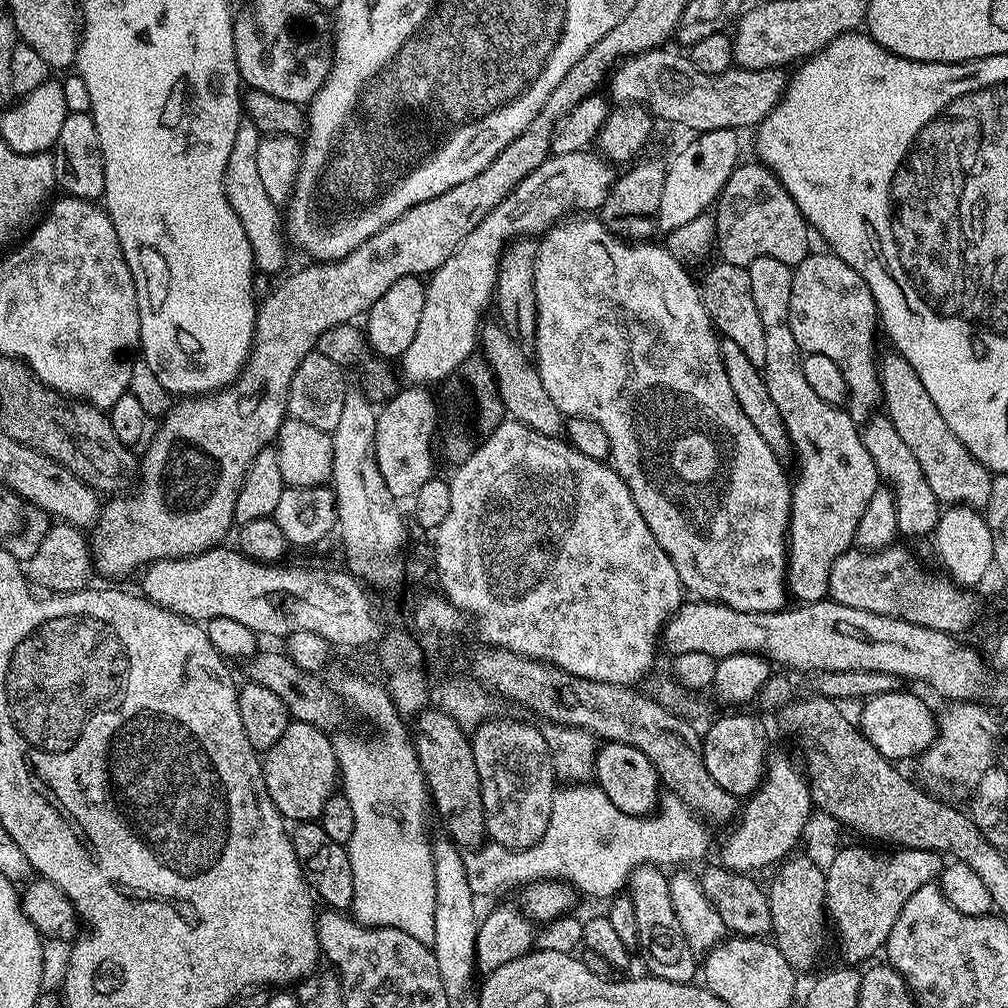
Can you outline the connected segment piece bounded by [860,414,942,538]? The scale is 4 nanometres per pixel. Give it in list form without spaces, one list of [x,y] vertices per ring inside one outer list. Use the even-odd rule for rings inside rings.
[[[873,414],[864,421],[860,441],[866,446],[870,458],[874,458],[874,466],[878,470],[881,481],[892,489],[894,506],[898,514],[898,533],[903,536],[931,537],[936,531],[936,523],[940,520],[942,505],[937,500],[934,490],[930,490],[930,482],[926,482],[926,474],[922,474],[922,466],[918,466],[914,454],[898,430],[894,430],[894,422],[886,414]]]

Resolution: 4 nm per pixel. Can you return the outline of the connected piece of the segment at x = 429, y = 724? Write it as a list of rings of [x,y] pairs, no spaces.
[[[439,710],[419,713],[414,723],[416,733],[411,733],[410,739],[420,760],[431,803],[436,803],[436,812],[444,823],[443,831],[461,850],[480,847],[486,840],[486,814],[482,810],[478,766],[474,766],[469,735],[454,722],[454,718]]]

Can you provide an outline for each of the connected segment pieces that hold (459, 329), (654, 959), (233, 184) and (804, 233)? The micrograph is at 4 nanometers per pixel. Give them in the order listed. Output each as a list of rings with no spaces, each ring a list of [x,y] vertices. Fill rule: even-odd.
[[[592,150],[551,155],[466,234],[457,249],[427,277],[422,322],[418,322],[410,350],[398,360],[409,385],[439,385],[467,356],[477,351],[482,327],[480,315],[493,303],[504,249],[517,238],[539,237],[573,214],[595,213],[612,189],[612,171],[613,165]]]
[[[640,864],[627,875],[626,895],[634,902],[634,918],[638,926],[638,948],[644,951],[644,964],[649,973],[666,982],[693,983],[698,976],[698,960],[686,946],[682,926],[670,906],[668,876],[655,864]]]
[[[241,119],[238,135],[234,138],[234,150],[230,150],[230,162],[226,162],[226,178],[224,189],[230,206],[234,206],[234,214],[246,229],[250,238],[250,248],[256,259],[256,267],[261,273],[272,276],[275,272],[283,273],[288,264],[286,236],[282,228],[282,216],[278,213],[278,205],[270,202],[266,189],[262,186],[262,177],[258,175],[258,146],[262,133],[250,119]]]
[[[737,163],[716,197],[714,223],[714,244],[717,249],[720,247],[719,259],[723,263],[747,268],[754,258],[778,258],[778,262],[795,266],[810,255],[808,221],[779,180],[759,163]]]

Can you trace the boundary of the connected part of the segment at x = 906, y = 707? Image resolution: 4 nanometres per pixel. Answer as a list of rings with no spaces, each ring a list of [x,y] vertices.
[[[901,690],[869,696],[863,701],[858,727],[866,739],[888,760],[901,762],[919,757],[932,744],[938,734],[938,716],[920,696]]]

